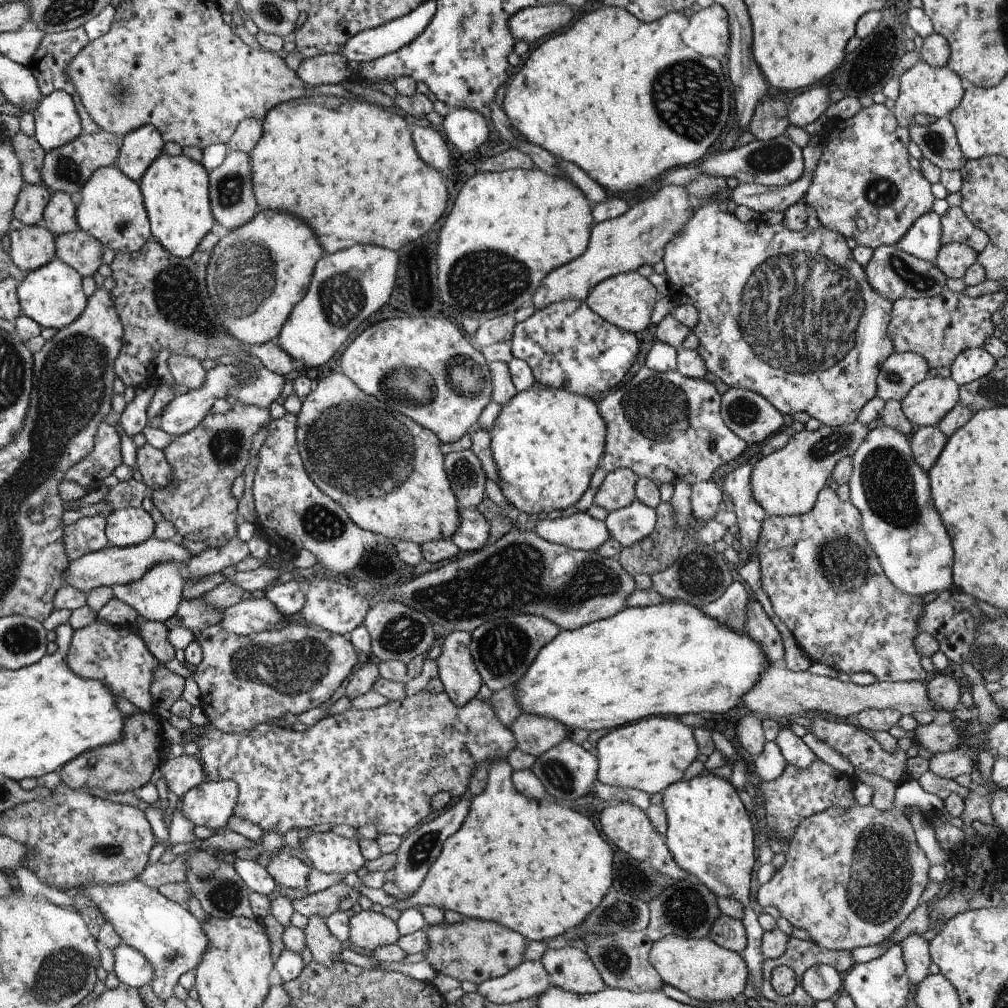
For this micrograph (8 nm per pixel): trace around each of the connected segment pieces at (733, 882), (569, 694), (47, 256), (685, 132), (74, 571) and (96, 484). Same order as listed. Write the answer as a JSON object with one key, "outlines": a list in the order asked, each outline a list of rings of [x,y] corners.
{"outlines":[[[[704,771],[702,776],[675,782],[664,789],[661,804],[667,814],[665,843],[676,864],[687,874],[698,878],[716,896],[734,898],[746,907],[742,922],[747,934],[747,947],[743,950],[742,957],[755,985],[760,987],[763,979],[762,961],[765,959],[761,942],[765,930],[758,923],[759,916],[749,905],[752,870],[756,864],[755,827],[736,787],[720,775]]],[[[676,599],[647,607],[626,607],[610,618],[584,625],[582,628],[573,631],[560,631],[552,642],[549,642],[548,645],[540,649],[525,676],[512,685],[512,687],[517,688],[517,699],[523,713],[555,718],[555,721],[565,724],[570,732],[575,728],[582,728],[582,730],[589,730],[591,732],[593,730],[617,729],[648,717],[664,716],[678,718],[679,716],[684,716],[684,714],[690,714],[690,712],[694,714],[712,712],[716,718],[718,715],[724,714],[724,712],[728,712],[728,710],[732,710],[734,707],[741,706],[741,698],[758,684],[761,674],[770,665],[772,664],[769,664],[769,658],[763,646],[748,633],[739,633],[731,629],[726,623],[718,622],[718,619],[704,614],[699,607]]],[[[42,222],[16,227],[9,232],[9,237],[9,257],[25,274],[47,265],[57,255],[54,236]]],[[[603,5],[582,16],[570,28],[560,34],[554,34],[546,42],[532,50],[532,54],[520,72],[512,78],[506,88],[502,109],[507,114],[511,125],[520,130],[528,142],[536,144],[551,152],[558,160],[568,160],[586,171],[586,174],[606,188],[608,194],[615,192],[630,192],[638,186],[649,186],[653,180],[670,169],[696,164],[706,156],[706,150],[714,144],[722,129],[729,122],[730,88],[728,80],[724,82],[722,66],[716,58],[704,58],[698,52],[690,50],[682,40],[682,31],[688,26],[689,19],[680,11],[665,14],[662,18],[650,22],[638,22],[631,12],[625,8]]],[[[152,536],[140,545],[114,547],[108,544],[102,550],[70,560],[68,568],[62,573],[61,577],[66,585],[77,588],[87,594],[96,588],[127,585],[128,583],[140,580],[145,576],[145,572],[151,569],[152,565],[166,561],[178,561],[182,564],[187,564],[194,557],[188,554],[176,540],[161,541]]],[[[102,423],[93,452],[69,470],[66,480],[77,482],[87,490],[99,489],[104,485],[104,478],[122,464],[120,436],[115,426]]]]}

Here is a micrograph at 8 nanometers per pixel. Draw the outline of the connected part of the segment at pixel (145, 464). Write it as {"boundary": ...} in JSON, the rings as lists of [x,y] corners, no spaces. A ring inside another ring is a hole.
{"boundary":[[[145,443],[136,452],[138,470],[150,492],[167,487],[173,481],[173,469],[163,451]]]}

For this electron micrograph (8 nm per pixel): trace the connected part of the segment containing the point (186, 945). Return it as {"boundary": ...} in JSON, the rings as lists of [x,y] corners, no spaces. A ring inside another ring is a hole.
{"boundary":[[[140,879],[113,885],[84,883],[76,890],[62,891],[88,896],[88,900],[92,900],[98,906],[106,922],[112,924],[114,932],[122,942],[144,955],[153,968],[153,982],[149,985],[161,1001],[174,994],[178,978],[184,972],[196,968],[205,955],[209,941],[204,928],[200,928],[200,922],[192,918],[192,914],[186,908],[182,908],[180,903],[176,904],[172,899],[164,898],[158,889],[149,887]]]}

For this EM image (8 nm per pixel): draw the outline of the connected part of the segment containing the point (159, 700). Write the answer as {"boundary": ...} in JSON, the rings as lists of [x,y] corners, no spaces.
{"boundary":[[[162,665],[161,669],[155,671],[154,682],[151,686],[154,704],[159,710],[170,710],[170,707],[182,696],[185,678],[169,670]]]}

